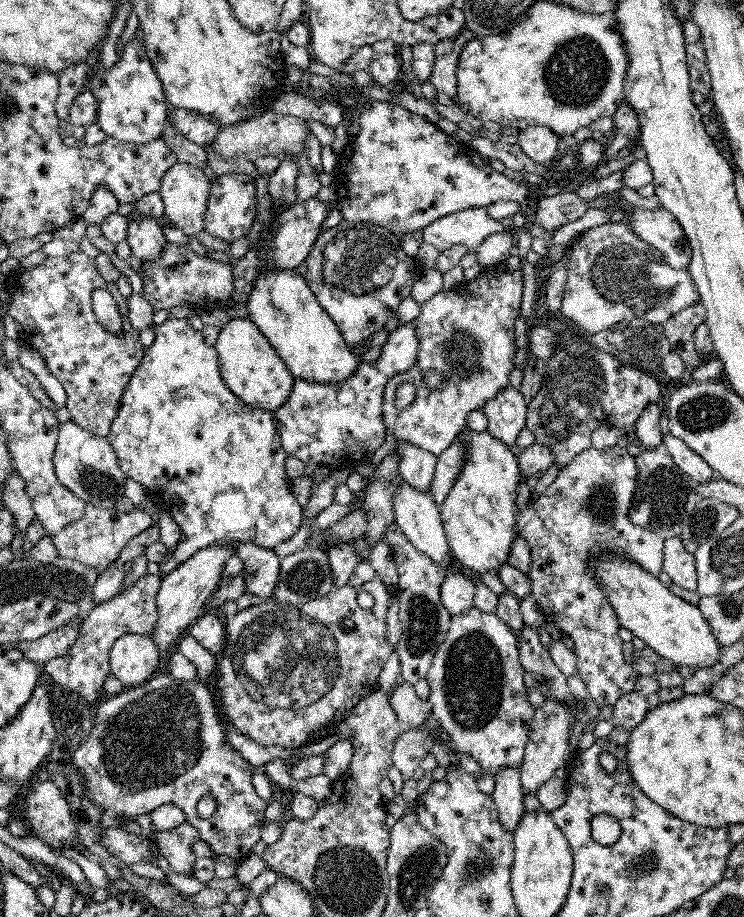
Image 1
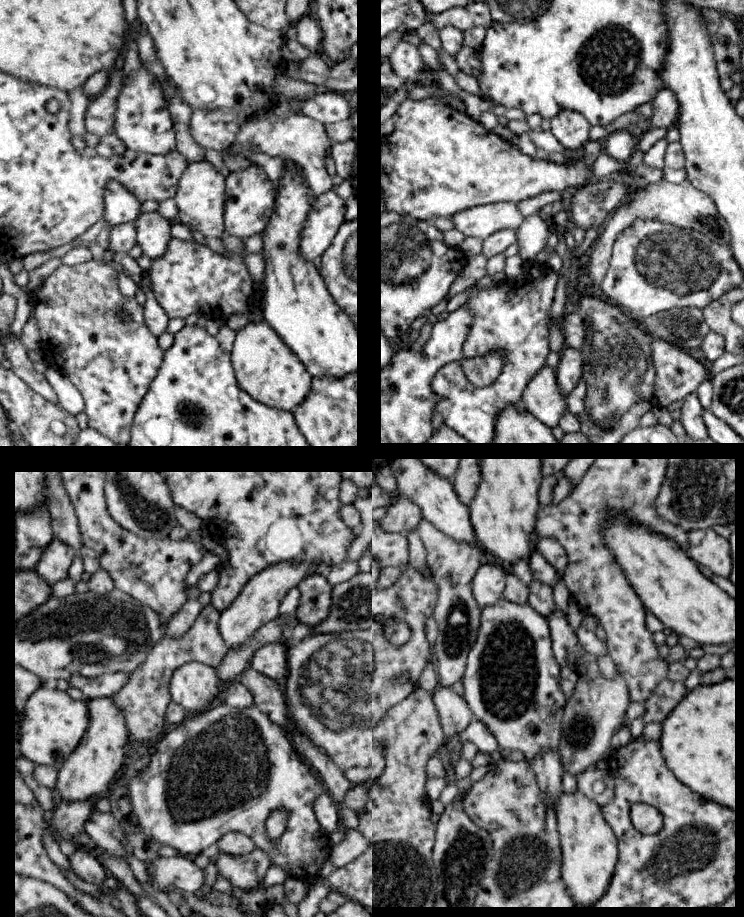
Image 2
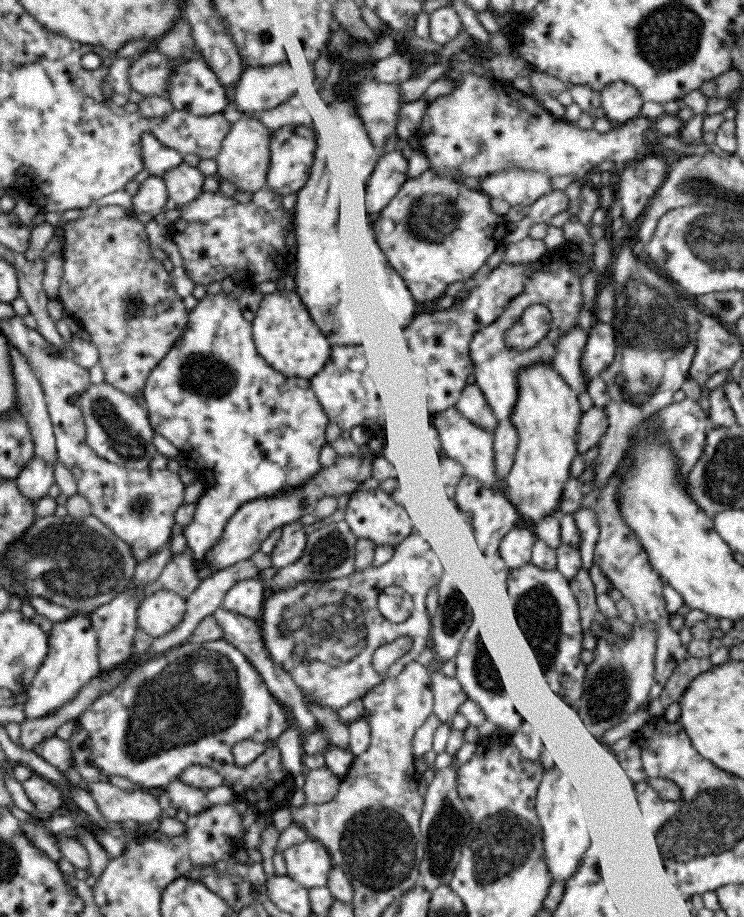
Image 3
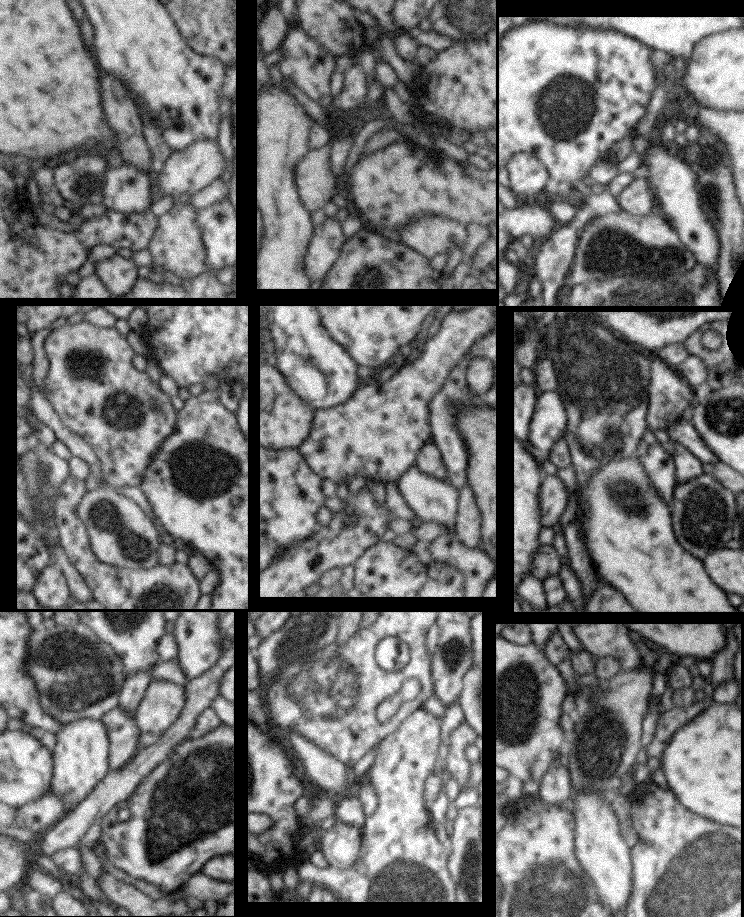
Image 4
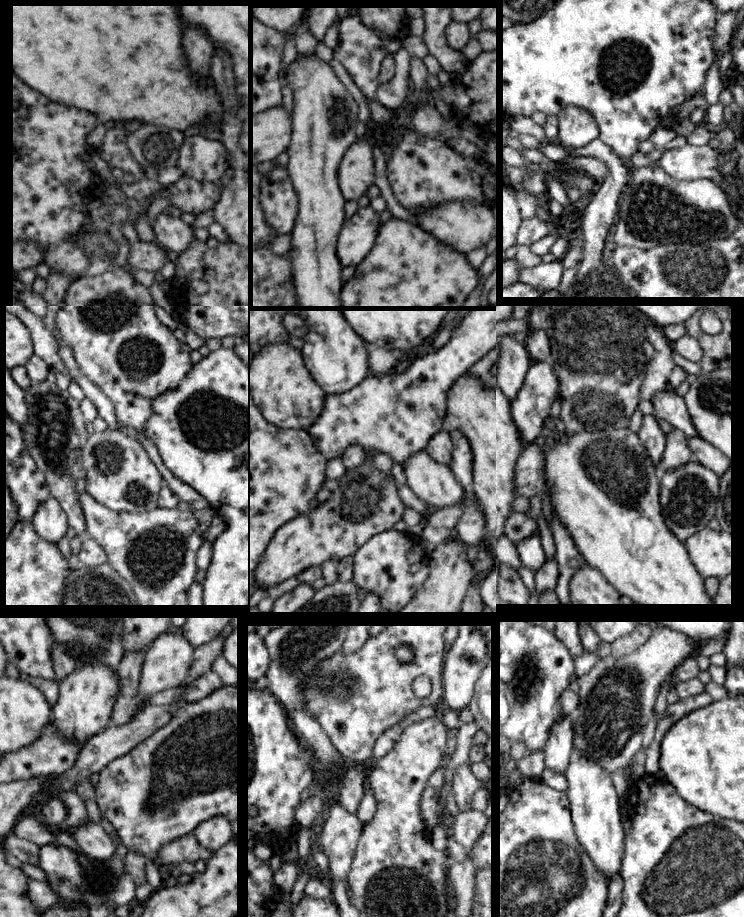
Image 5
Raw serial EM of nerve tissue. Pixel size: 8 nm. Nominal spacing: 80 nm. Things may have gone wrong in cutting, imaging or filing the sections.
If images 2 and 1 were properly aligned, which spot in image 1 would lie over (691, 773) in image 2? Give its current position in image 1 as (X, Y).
(651, 785)

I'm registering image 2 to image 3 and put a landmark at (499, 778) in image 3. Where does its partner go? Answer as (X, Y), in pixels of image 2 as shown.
(517, 798)

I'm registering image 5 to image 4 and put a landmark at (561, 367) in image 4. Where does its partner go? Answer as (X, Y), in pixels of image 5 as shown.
(557, 337)

